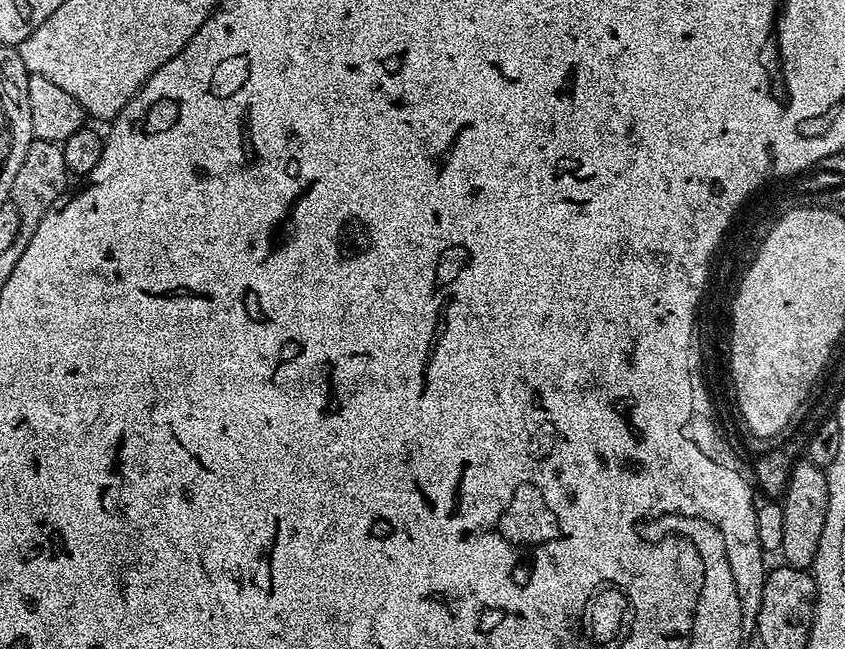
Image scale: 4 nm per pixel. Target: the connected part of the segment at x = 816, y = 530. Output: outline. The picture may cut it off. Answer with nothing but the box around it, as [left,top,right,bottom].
[779,458,829,569]

